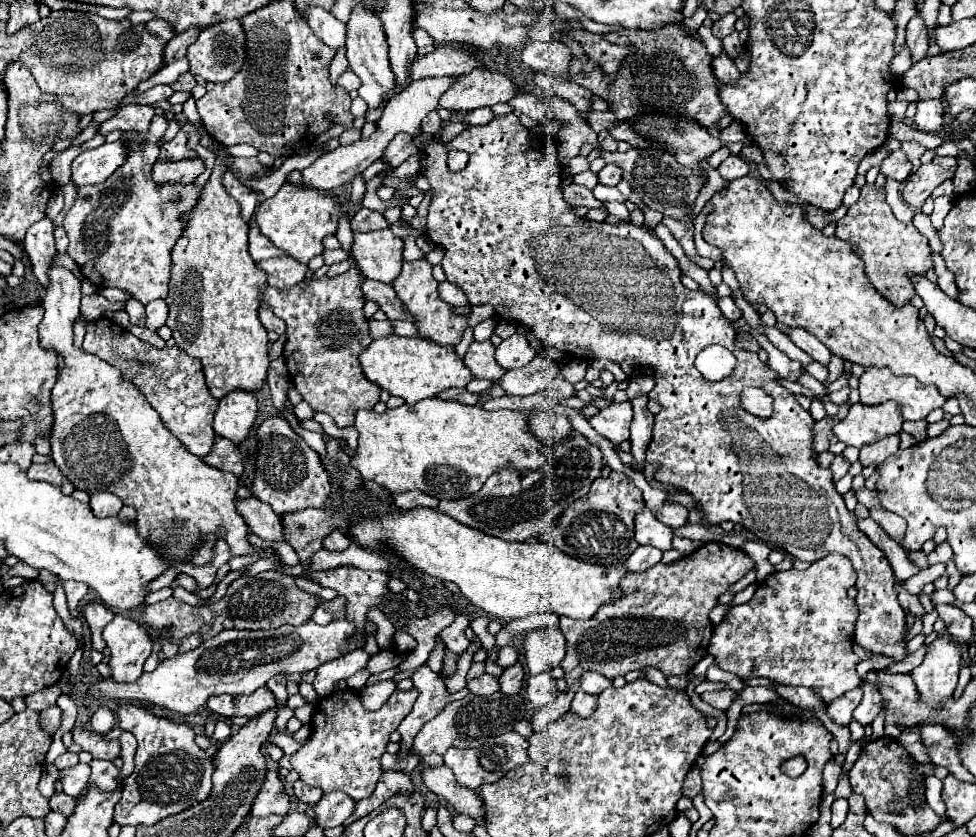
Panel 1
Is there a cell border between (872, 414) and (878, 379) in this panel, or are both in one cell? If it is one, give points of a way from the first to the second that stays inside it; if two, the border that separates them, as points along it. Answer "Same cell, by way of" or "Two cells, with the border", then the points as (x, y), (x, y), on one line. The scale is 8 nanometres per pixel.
Two cells, with the border (860, 402), (863, 405), (880, 405), (885, 403), (885, 401), (895, 401), (895, 403), (898, 403), (900, 405), (900, 410), (904, 421)

